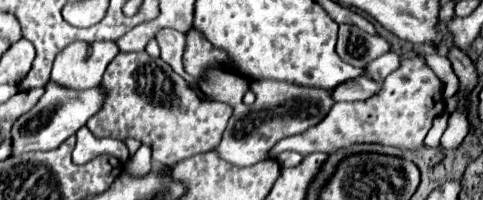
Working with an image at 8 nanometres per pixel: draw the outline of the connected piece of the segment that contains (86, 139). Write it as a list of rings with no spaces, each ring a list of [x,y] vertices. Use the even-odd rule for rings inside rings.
[[[88,126],[80,128],[76,132],[78,136],[78,142],[76,142],[76,148],[74,148],[74,162],[76,164],[86,164],[88,160],[96,158],[98,154],[110,154],[110,156],[116,156],[118,160],[126,162],[130,158],[128,154],[128,148],[122,140],[114,140],[114,138],[96,138]]]

